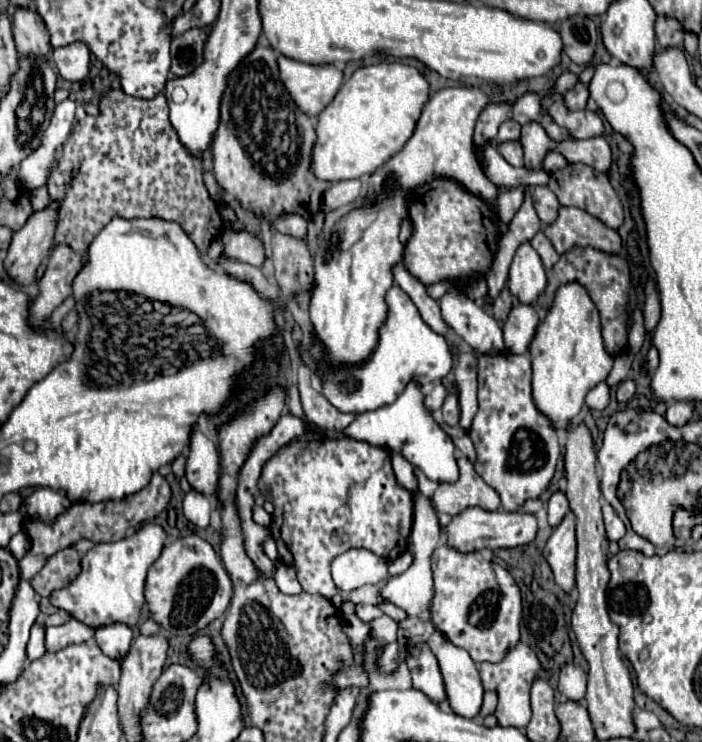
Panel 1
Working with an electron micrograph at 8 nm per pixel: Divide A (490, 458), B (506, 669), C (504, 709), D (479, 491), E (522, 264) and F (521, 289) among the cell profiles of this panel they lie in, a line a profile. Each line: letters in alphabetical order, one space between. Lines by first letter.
A
B C
D
E F

